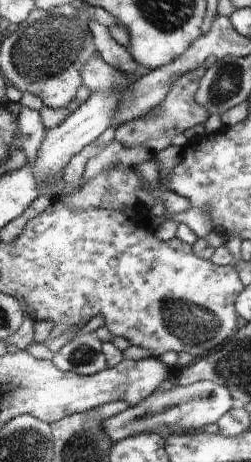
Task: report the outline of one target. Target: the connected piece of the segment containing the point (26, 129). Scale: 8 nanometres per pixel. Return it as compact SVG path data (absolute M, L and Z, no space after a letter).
M22 106L17 122L19 131L17 146L25 151L27 161L33 163L47 130L41 121L39 109Z

